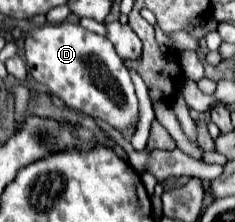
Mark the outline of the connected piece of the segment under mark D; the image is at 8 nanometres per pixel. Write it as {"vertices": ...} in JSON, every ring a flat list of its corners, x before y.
{"vertices":[[71,22,45,24,27,32,25,56,29,74,43,82,69,108,87,112,93,118,101,118,105,124,117,130,137,124,139,114,133,80,113,44,105,36,93,34]]}

